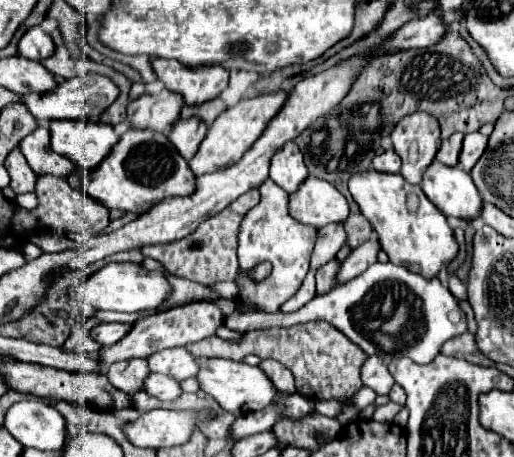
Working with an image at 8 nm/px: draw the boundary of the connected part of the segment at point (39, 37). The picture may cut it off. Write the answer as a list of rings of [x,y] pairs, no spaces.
[[[40,26],[28,28],[18,42],[18,54],[30,60],[44,60],[52,56],[52,52],[54,52],[54,42]]]

